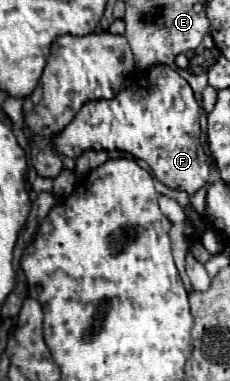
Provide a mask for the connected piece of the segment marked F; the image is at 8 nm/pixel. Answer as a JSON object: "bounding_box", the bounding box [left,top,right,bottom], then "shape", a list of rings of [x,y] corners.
{"bounding_box":[53,65,211,193],"shape":[[[157,65],[143,75],[141,89],[133,85],[109,101],[87,101],[77,117],[59,135],[53,135],[53,147],[73,159],[85,149],[121,149],[147,161],[161,183],[195,193],[207,183],[211,169],[199,133],[199,105],[189,83],[175,69]]]}

